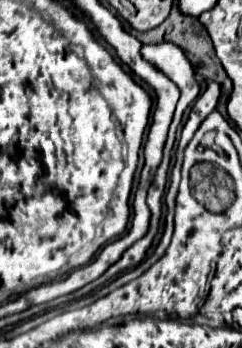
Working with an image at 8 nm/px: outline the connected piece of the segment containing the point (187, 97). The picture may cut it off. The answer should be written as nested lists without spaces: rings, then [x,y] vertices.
[[[175,43],[143,45],[141,55],[145,55],[145,59],[149,59],[153,65],[161,67],[161,71],[165,71],[165,75],[169,75],[169,79],[173,79],[181,87],[181,99],[179,99],[179,105],[177,105],[177,111],[169,129],[169,131],[177,131],[185,109],[201,93],[201,85],[195,79],[195,67],[189,61],[187,51]]]

